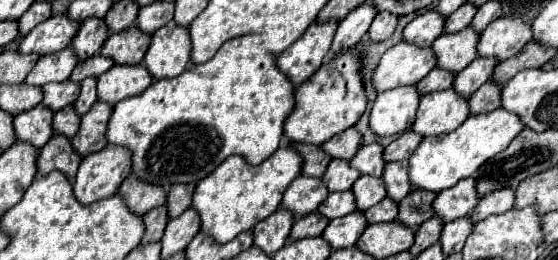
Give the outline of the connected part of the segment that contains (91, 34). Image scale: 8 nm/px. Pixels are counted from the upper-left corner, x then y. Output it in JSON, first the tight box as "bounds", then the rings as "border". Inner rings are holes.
{"bounds":[73,17,109,61],"border":[[[87,17],[81,23],[81,29],[75,35],[75,39],[73,39],[73,51],[83,61],[83,59],[99,53],[99,49],[103,47],[103,43],[105,43],[107,37],[109,37],[109,33],[107,33],[105,19]]]}

